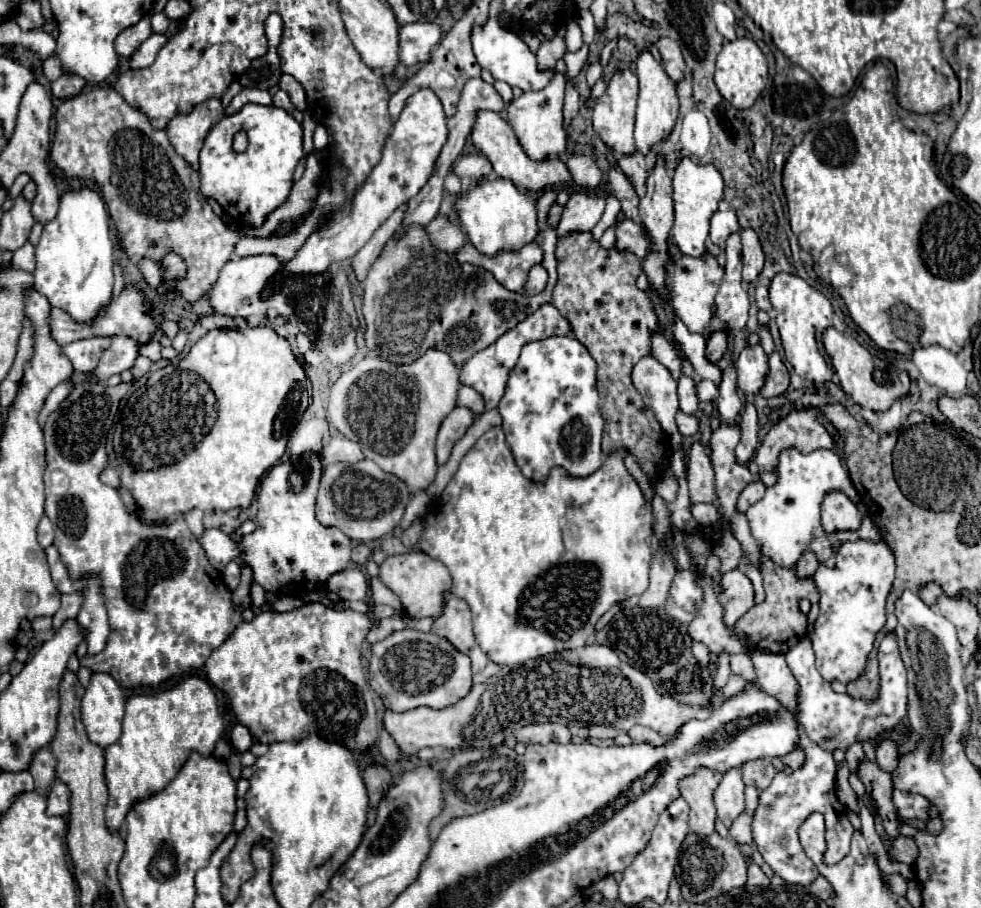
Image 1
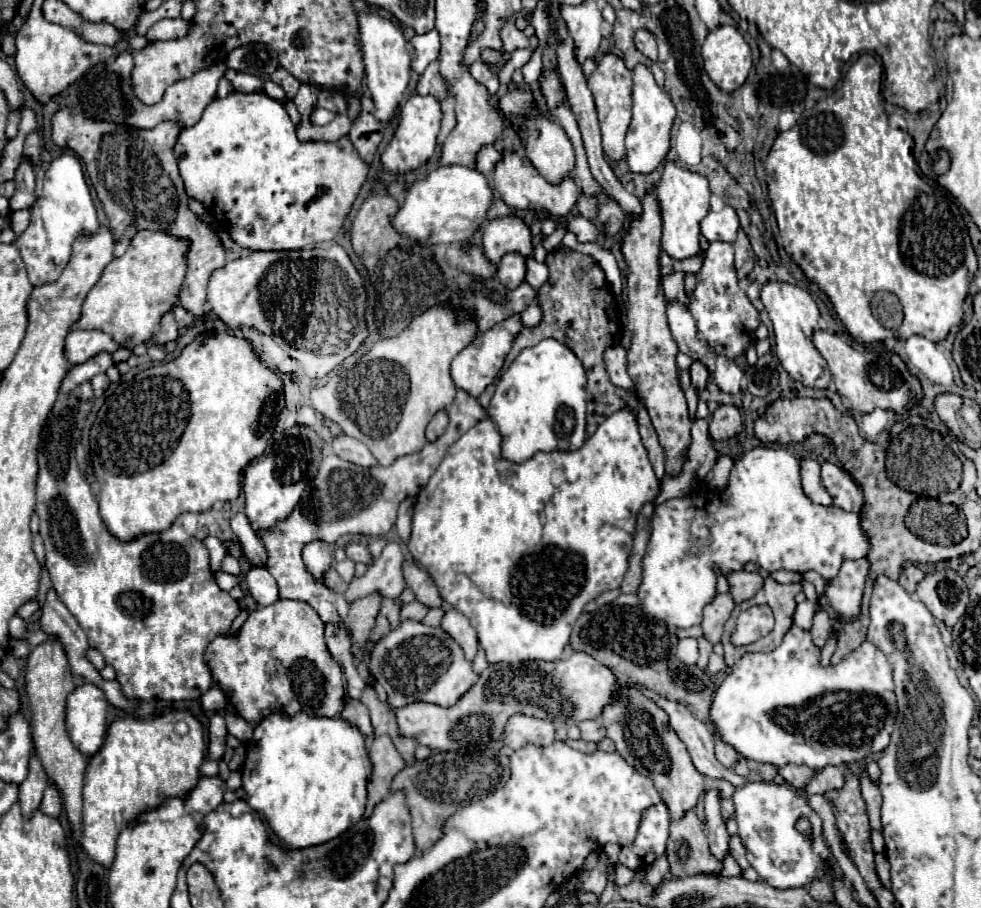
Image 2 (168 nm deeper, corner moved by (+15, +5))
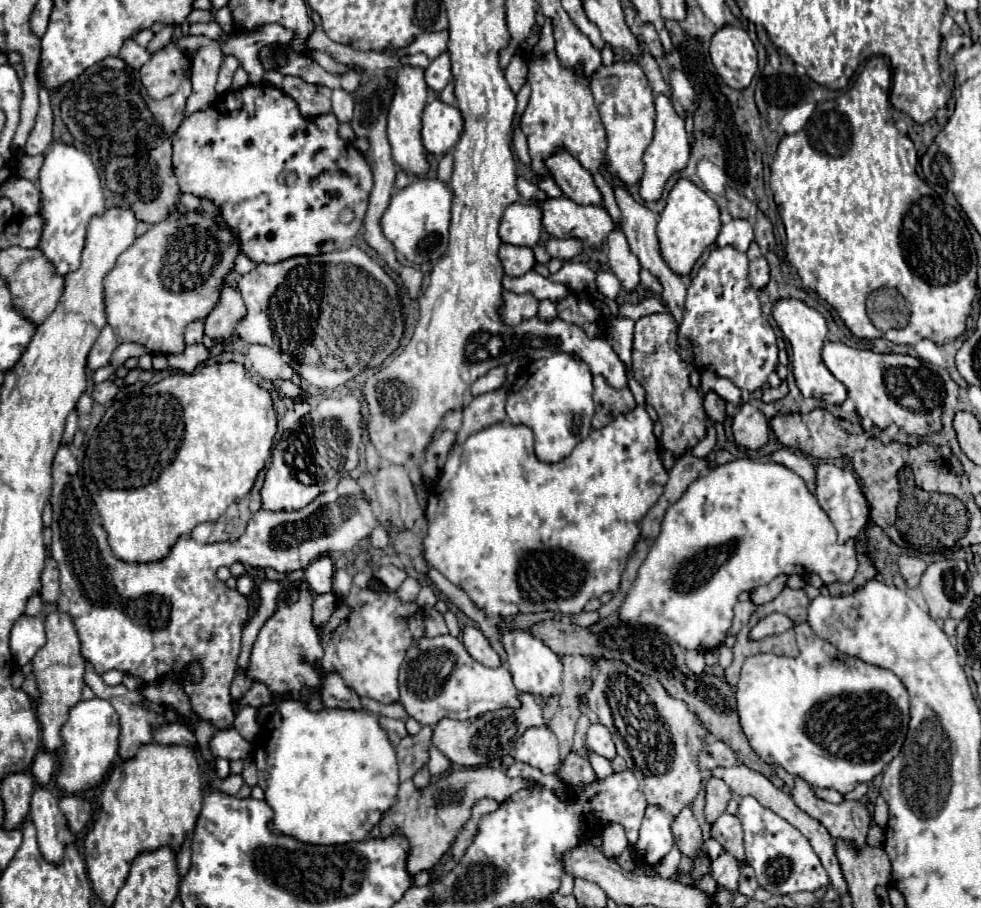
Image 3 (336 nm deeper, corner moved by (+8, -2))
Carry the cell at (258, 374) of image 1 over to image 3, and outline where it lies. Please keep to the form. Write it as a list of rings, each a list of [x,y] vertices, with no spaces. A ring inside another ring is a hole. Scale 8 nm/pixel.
[[[235,362],[203,366],[195,374],[171,374],[153,386],[143,386],[139,392],[133,392],[129,396],[115,400],[109,406],[109,410],[105,412],[105,416],[101,418],[99,426],[95,428],[95,432],[87,444],[87,450],[85,450],[85,458],[83,458],[83,482],[101,516],[101,524],[107,532],[107,538],[109,538],[109,544],[111,544],[111,550],[115,552],[115,556],[119,556],[119,560],[127,560],[127,562],[163,560],[163,556],[167,556],[167,552],[173,548],[173,544],[179,536],[189,536],[191,530],[201,522],[219,520],[219,516],[229,508],[231,502],[241,500],[245,494],[249,494],[257,474],[265,468],[265,464],[271,458],[271,446],[273,446],[275,432],[277,432],[277,414],[273,410],[269,392],[265,388],[261,388],[255,380],[247,378],[245,368]]]

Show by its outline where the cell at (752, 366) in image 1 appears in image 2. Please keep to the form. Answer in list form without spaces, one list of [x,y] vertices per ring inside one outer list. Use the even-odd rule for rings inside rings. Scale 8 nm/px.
[[[718,357],[714,381],[724,393],[740,393],[742,379],[744,379],[744,371],[738,363],[734,363],[728,357]]]

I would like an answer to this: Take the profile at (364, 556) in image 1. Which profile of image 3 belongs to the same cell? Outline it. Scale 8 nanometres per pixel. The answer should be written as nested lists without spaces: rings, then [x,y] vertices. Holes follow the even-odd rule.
[[[389,564],[389,566],[381,566],[375,572],[375,578],[381,584],[385,584],[389,590],[397,590],[403,584],[403,580],[407,578],[407,572],[401,570],[401,568],[397,568],[397,566],[393,566],[393,564]]]

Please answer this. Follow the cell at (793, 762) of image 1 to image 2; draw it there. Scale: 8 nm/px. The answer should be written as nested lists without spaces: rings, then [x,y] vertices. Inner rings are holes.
[[[784,765],[778,769],[778,773],[794,787],[804,787],[814,777],[814,771],[806,765]]]

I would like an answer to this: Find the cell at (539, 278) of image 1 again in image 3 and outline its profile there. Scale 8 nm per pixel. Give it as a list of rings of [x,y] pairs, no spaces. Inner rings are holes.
[[[501,244],[499,246],[499,260],[503,264],[503,270],[507,276],[523,276],[535,266],[533,248],[513,246],[513,244]]]

